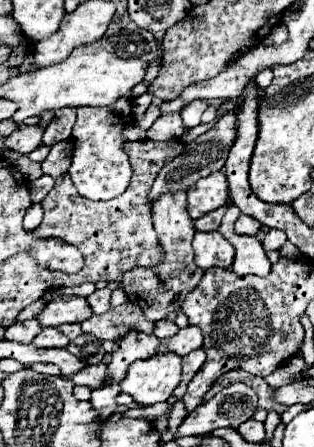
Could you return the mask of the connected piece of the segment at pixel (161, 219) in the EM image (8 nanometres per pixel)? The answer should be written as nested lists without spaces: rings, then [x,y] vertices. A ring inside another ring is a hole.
[[[166,192],[158,196],[158,200],[152,202],[152,218],[154,218],[154,230],[158,234],[158,242],[164,250],[162,264],[158,268],[126,272],[124,284],[126,284],[128,300],[138,304],[148,320],[158,322],[166,318],[170,312],[180,312],[186,294],[198,286],[204,270],[194,264],[192,238],[196,230],[192,228],[192,220],[186,210],[186,192]]]

